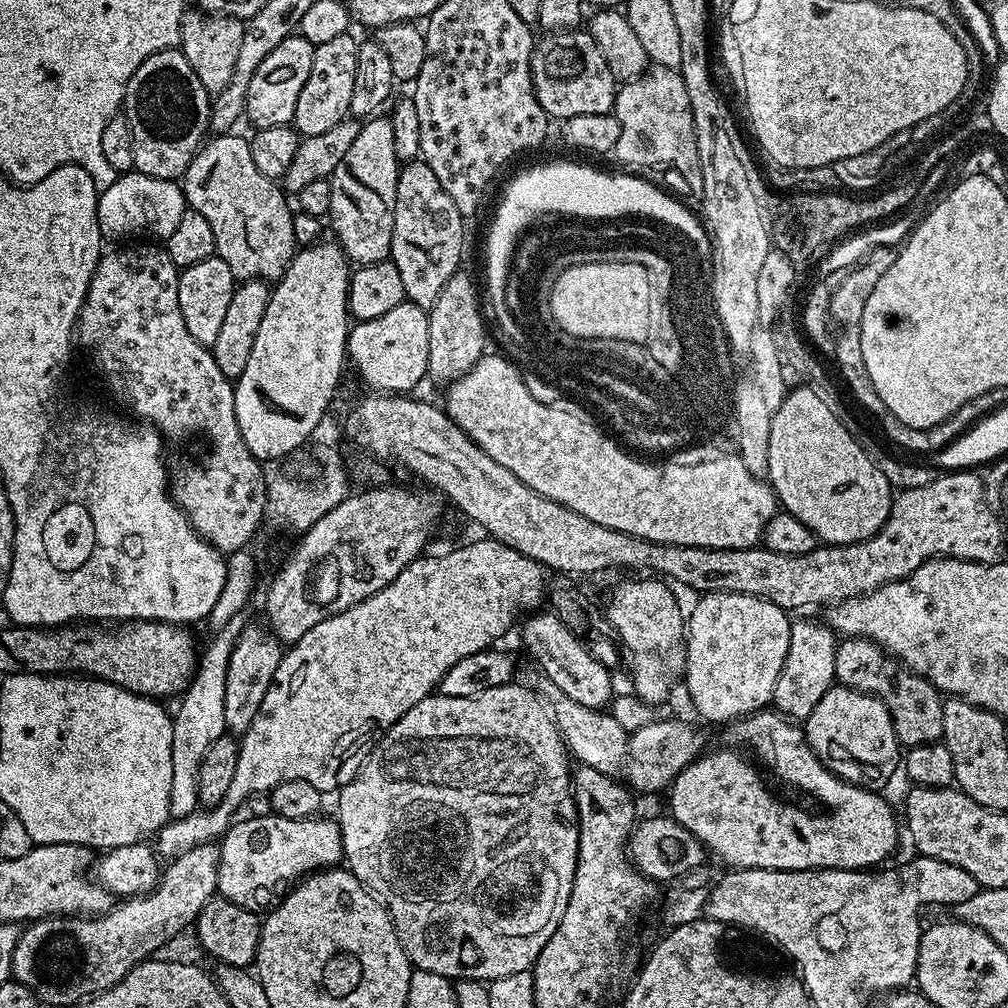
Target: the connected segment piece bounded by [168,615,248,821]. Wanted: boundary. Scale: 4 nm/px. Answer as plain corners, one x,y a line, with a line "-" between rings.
236,615
219,627
198,658
197,669
191,683
185,689
178,712
173,715
172,729
174,743
171,747
171,761
174,764
171,774
169,817
175,821
191,817
199,800
197,798
198,770
201,769
205,752
225,731
226,673
229,670
230,656
238,638
248,626
241,615

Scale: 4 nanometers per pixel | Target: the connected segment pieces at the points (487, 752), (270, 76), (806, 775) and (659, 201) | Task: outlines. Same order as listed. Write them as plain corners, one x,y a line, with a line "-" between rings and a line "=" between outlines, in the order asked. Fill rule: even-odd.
509,682
497,688
482,690
477,696
433,694
422,698
418,706
414,706
397,724
387,729
385,736
388,737
381,742
380,748
373,750
372,757
364,764
364,769
338,792
338,797
340,796
338,823
344,842
343,859
346,861
347,871
357,876
361,884
375,893
387,908
413,969
430,970
430,974
442,974
456,982
459,980
491,982
505,978
516,971
531,969
538,954
542,954
542,946
546,946
554,930
558,930
558,922
566,910
572,893
572,883
576,877
580,828
577,824
577,803
573,797
573,777
570,775
570,770
568,772
570,752
545,701
535,691
532,693
530,689
516,683
-
400,864
456,865
453,868
440,868
437,872
432,868
426,869
425,872
412,868
400,876
=
293,34
278,42
278,46
262,58
262,66
258,66
254,78
250,78
244,103
246,120
253,124
253,129
288,126
295,121
298,94
302,94
302,86
306,86
306,78
310,78
313,47
305,36
=
761,710
751,717
750,723
754,731
764,732
764,776
754,761
732,748
709,751
684,768
671,783
671,819
686,826
711,853
717,852
733,869
773,868
793,872
811,868
868,870
883,865
883,860
896,848
896,816
879,796
881,793
835,776
812,753
803,731
783,715
=
540,164
521,176
516,176
508,184
504,192
504,201
496,208
496,217
492,220
492,229
488,232
488,296
498,302
505,299
508,272
505,269
505,260
508,260
509,249
512,249
513,237
517,229
529,221
530,216
538,210
563,210
568,212
587,213
596,216
608,216
609,213
644,212
652,216
663,217
663,220
680,224
684,231
691,233
692,239
704,248
704,252
712,255
712,242
708,239
707,231
699,219
696,220
675,200
667,196
660,188
655,188
648,180
639,180
636,176
611,176
608,172
599,172
596,168
587,168
584,164

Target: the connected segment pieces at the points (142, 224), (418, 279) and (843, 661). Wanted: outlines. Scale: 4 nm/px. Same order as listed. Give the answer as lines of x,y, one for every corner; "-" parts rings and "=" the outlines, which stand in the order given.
135,170
121,173
110,188
99,193
96,203
96,217
105,239
146,232
160,240
167,240
187,210
183,187
177,181
154,178
=
414,159
400,168
400,177
396,183
390,259
394,266
398,266
405,297
419,308
431,310
446,282
461,267
460,255
464,252
464,224
466,224
465,217
461,216
458,206
454,206
450,194
442,190
442,182
434,178
434,170
430,170
430,166
425,164
423,159
=
849,636
836,645
836,680
845,688
868,692
879,698
886,706
896,731
896,739
905,749
917,748
919,744
935,744
944,735
942,718
944,700
929,680
905,668
895,656
884,651
873,640
862,636

